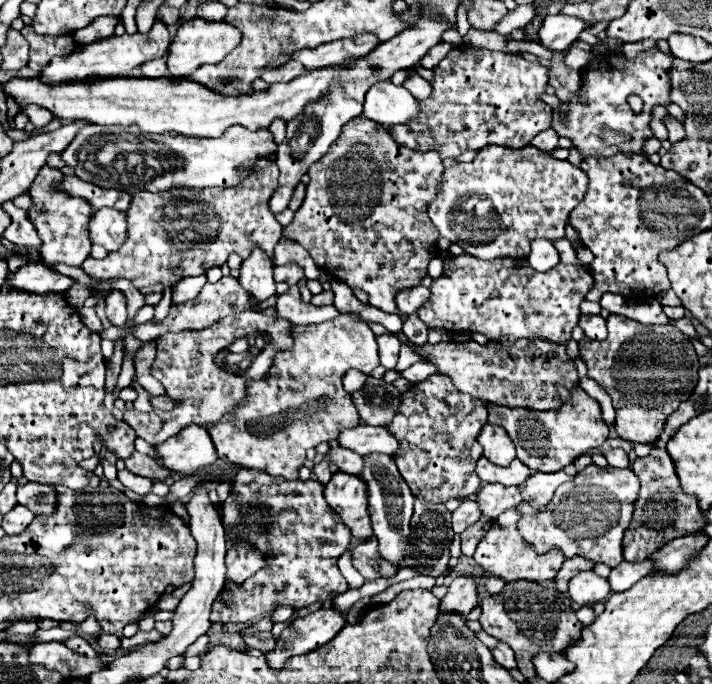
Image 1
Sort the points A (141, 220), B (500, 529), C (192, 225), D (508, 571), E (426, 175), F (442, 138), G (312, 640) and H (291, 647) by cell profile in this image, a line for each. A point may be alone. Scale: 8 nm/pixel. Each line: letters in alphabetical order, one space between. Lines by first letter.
A C
B D
E
F
G H

